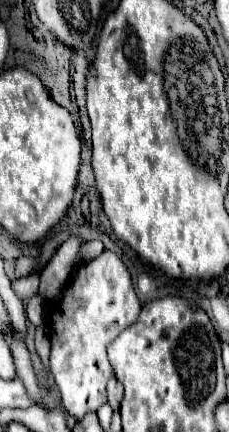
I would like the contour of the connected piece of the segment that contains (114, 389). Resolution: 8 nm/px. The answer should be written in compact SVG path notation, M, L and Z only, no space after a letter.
M111 379L109 385L107 385L107 391L109 391L109 405L113 411L119 413L121 409L121 401L123 401L123 387L117 379Z

